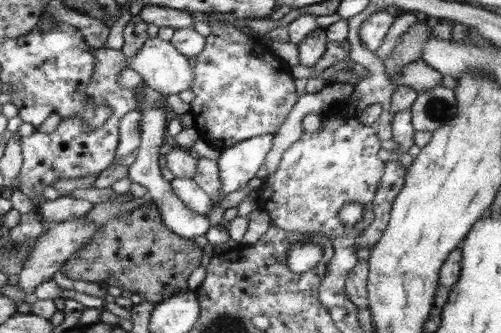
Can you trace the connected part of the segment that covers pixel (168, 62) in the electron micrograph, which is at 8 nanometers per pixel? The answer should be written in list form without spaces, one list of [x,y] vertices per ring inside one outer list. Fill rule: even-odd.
[[[149,38],[138,55],[128,59],[129,67],[140,73],[144,82],[166,96],[190,89],[194,72],[188,57],[179,53],[168,41]]]

